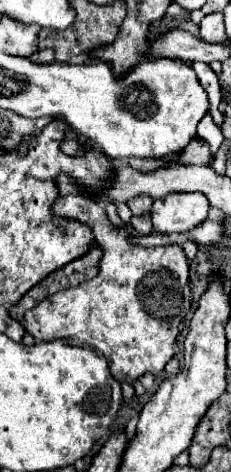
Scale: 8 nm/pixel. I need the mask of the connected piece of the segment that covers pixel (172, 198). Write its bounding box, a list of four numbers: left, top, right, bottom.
[150,194,208,234]

